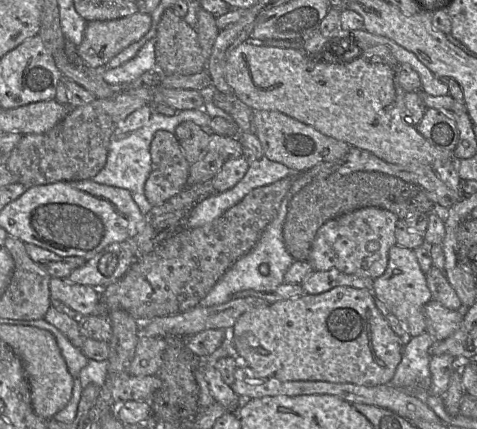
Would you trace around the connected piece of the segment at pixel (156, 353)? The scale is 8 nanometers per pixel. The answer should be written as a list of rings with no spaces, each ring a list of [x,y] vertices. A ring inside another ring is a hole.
[[[141,334],[128,373],[138,377],[157,375],[164,349],[164,337]]]

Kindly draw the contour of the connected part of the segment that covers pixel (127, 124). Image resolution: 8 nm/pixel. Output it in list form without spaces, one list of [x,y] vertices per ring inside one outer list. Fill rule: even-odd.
[[[144,105],[121,121],[111,136],[107,161],[103,169],[91,180],[109,186],[128,190],[142,215],[153,207],[144,194],[145,182],[151,172],[150,144],[158,130],[174,134],[176,127],[184,121],[192,121],[202,128],[208,127],[211,117],[204,109],[188,109],[177,111],[173,116],[159,114],[153,105]]]

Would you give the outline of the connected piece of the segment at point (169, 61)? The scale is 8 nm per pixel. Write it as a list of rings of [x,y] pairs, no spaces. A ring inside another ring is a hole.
[[[166,9],[152,38],[157,64],[168,74],[196,74],[206,69],[195,28]]]

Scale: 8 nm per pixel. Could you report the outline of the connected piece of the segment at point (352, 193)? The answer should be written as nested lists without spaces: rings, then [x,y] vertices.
[[[362,171],[318,176],[304,185],[288,205],[282,228],[286,250],[295,260],[307,260],[316,233],[325,222],[368,207],[390,211],[399,220],[405,220],[414,214],[440,211],[420,186],[397,177],[379,172]]]

